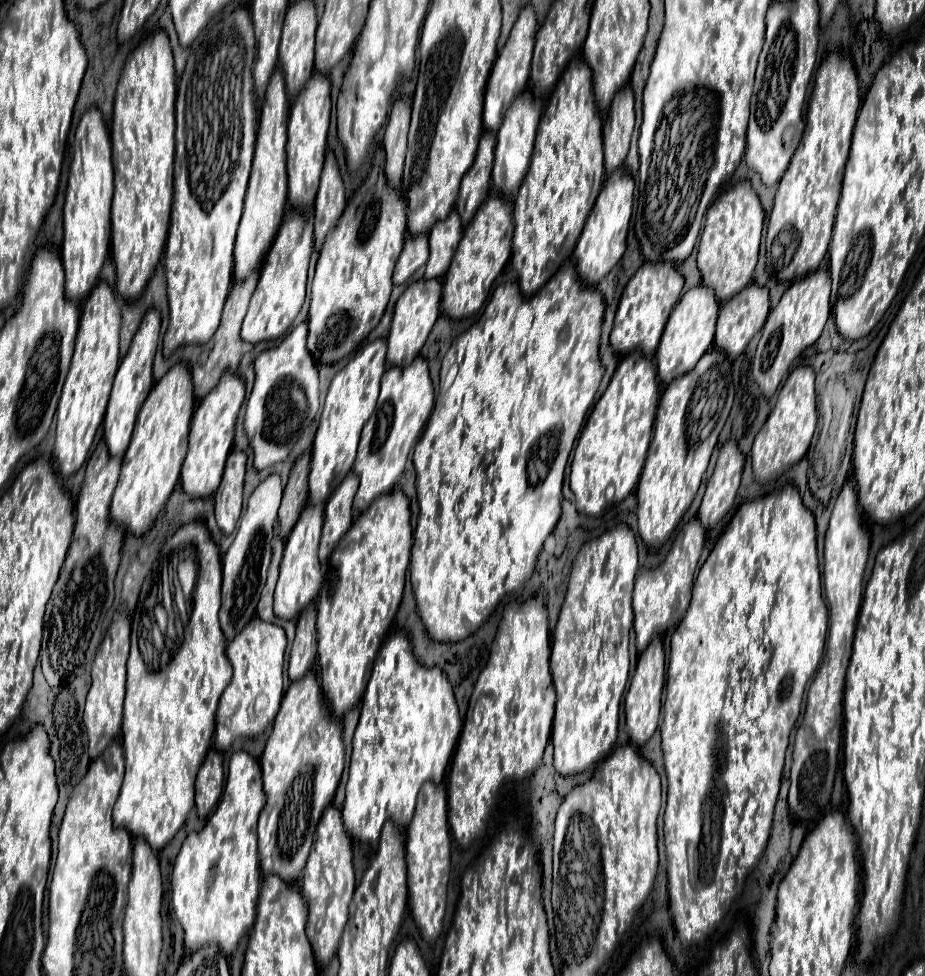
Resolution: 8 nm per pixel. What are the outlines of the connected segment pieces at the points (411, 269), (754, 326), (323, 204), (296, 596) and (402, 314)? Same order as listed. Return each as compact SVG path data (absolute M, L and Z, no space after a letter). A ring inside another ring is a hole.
M428 236L408 238L404 250L396 262L394 270L394 284L404 284L414 276L414 272L428 262Z
M748 284L740 294L736 294L732 300L722 304L718 324L716 324L716 338L714 338L716 348L724 350L732 358L738 358L748 346L748 342L752 340L752 336L762 330L768 312L770 312L768 288L758 286L758 284Z
M326 154L320 190L316 196L316 218L314 218L314 246L320 250L330 228L334 228L346 208L344 184L334 160L334 154Z
M306 506L290 532L286 546L284 546L284 558L280 564L280 578L274 592L274 612L278 618L292 620L300 616L300 612L312 604L322 588L322 572L320 572L320 560L318 560L318 544L322 534L322 522L324 522L324 506Z
M418 280L412 282L406 292L398 298L392 318L392 328L388 334L388 364L392 366L408 366L418 352L422 350L438 314L440 314L440 298L442 298L442 284L440 280Z

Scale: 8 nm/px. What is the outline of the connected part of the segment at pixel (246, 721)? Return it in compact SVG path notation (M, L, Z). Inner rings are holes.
M252 618L244 632L236 636L228 648L226 656L234 668L234 676L220 698L220 716L216 712L216 734L214 746L226 752L236 738L260 736L274 722L280 700L282 700L282 672L284 672L284 648L286 634L280 626Z

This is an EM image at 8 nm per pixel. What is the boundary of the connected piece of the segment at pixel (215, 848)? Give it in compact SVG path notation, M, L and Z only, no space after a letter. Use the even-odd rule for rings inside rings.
M234 752L230 758L226 788L220 804L204 830L190 832L184 840L172 872L172 904L186 936L190 952L218 944L230 954L256 920L260 890L260 862L256 829L258 814L266 804L260 764L248 752Z

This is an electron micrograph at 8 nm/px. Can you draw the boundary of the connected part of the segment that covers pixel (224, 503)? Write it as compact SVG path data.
M232 450L220 488L216 490L214 502L216 502L216 520L220 530L228 536L234 532L240 514L242 514L242 484L244 484L244 470L246 470L246 454L240 450Z

